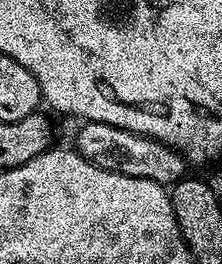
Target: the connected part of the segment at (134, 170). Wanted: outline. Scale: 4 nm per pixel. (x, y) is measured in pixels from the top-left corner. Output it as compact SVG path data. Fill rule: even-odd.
M89 120L79 125L76 132L76 144L74 150L86 162L98 166L107 172L114 174L126 174L130 178L146 178L150 182L158 182L165 186L177 184L185 179L186 161L179 152L167 148L162 142L152 140L148 136L139 136L118 126L110 126L106 122L94 122Z

